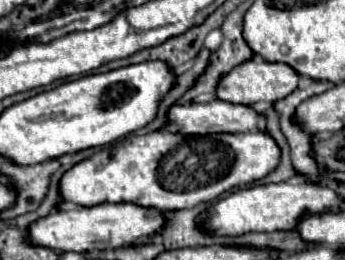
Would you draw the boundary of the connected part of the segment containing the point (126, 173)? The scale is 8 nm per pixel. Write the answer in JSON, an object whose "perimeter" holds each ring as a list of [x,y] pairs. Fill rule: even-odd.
{"perimeter":[[[155,131],[147,135],[131,135],[115,147],[103,149],[63,173],[59,181],[61,201],[91,207],[101,203],[135,203],[145,209],[189,209],[199,203],[211,203],[229,189],[253,183],[277,167],[279,147],[265,131],[217,133],[209,137],[181,137],[175,131]]]}

